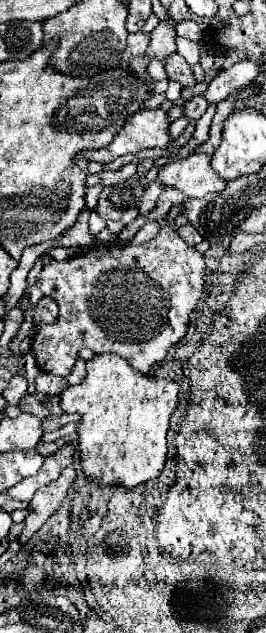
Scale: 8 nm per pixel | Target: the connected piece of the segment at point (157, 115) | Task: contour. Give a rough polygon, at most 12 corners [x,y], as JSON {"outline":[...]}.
{"outline":[[162,109],[136,111],[108,147],[78,159],[110,163],[172,143]]}

